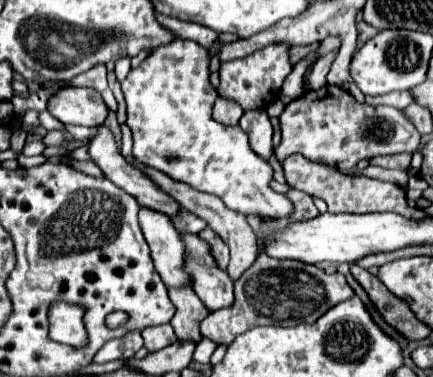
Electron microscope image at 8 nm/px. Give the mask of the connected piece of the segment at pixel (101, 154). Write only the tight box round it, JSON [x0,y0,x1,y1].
[88,125,180,215]

